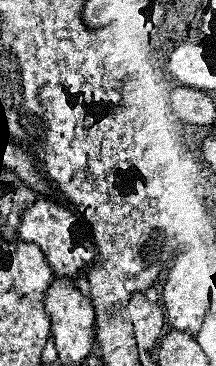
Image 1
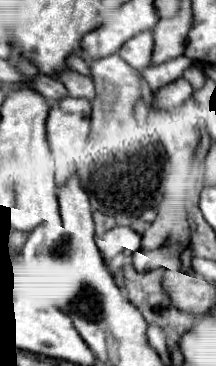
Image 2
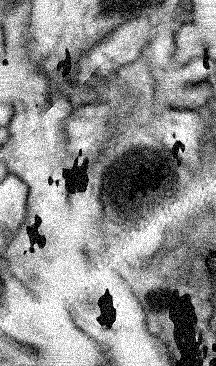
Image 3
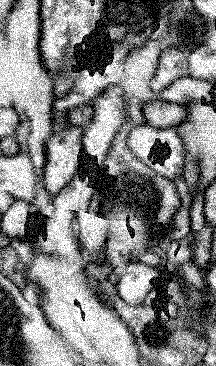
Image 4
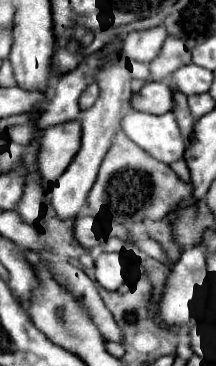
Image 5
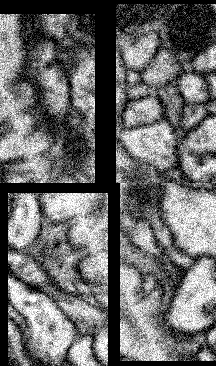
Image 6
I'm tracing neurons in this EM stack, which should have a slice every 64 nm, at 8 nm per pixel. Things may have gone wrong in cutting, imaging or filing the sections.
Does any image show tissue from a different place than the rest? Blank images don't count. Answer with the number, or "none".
1

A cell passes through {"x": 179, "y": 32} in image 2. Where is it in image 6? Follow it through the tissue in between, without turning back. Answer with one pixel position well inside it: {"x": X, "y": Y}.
{"x": 163, "y": 70}

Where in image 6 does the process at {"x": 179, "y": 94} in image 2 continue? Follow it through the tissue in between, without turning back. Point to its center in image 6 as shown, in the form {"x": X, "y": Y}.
{"x": 137, "y": 113}

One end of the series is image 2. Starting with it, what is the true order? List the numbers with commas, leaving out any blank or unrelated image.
2, 3, 4, 5, 6

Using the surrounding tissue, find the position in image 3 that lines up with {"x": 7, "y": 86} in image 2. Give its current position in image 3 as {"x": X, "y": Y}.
{"x": 14, "y": 105}

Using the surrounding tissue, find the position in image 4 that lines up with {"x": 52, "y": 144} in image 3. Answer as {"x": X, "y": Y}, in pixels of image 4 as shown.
{"x": 39, "y": 165}

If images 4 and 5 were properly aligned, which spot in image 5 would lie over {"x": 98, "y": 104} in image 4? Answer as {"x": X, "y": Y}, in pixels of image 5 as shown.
{"x": 102, "y": 91}

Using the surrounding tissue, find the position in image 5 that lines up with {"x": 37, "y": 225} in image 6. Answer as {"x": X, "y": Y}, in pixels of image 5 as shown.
{"x": 26, "y": 181}

